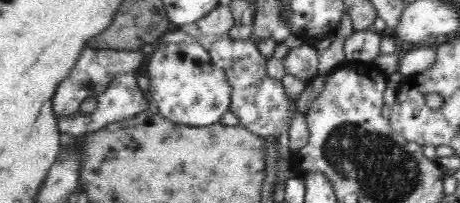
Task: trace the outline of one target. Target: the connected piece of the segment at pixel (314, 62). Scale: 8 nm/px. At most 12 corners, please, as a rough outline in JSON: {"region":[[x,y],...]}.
{"region":[[309,41],[281,59],[286,74],[313,79],[319,53]]}

